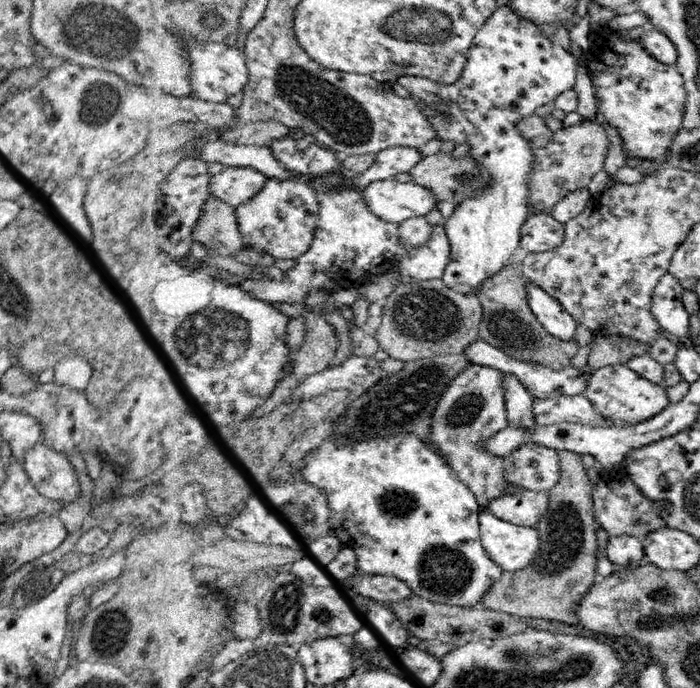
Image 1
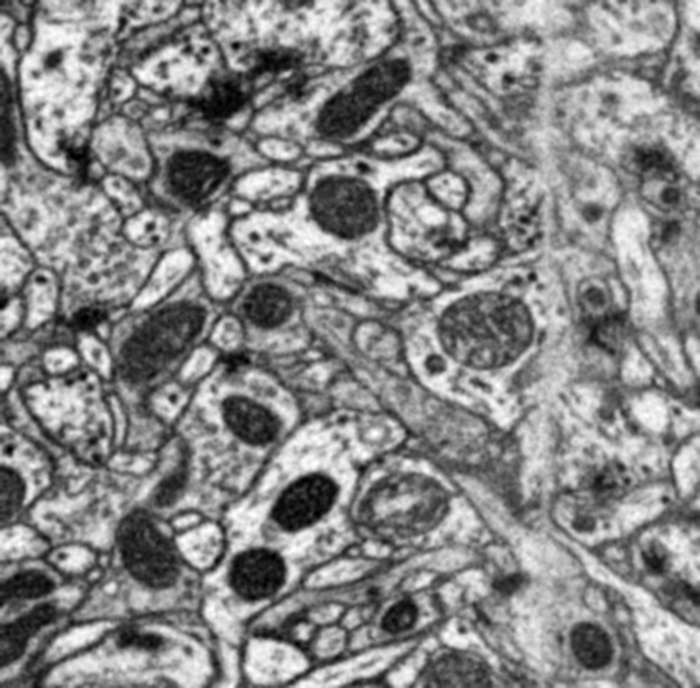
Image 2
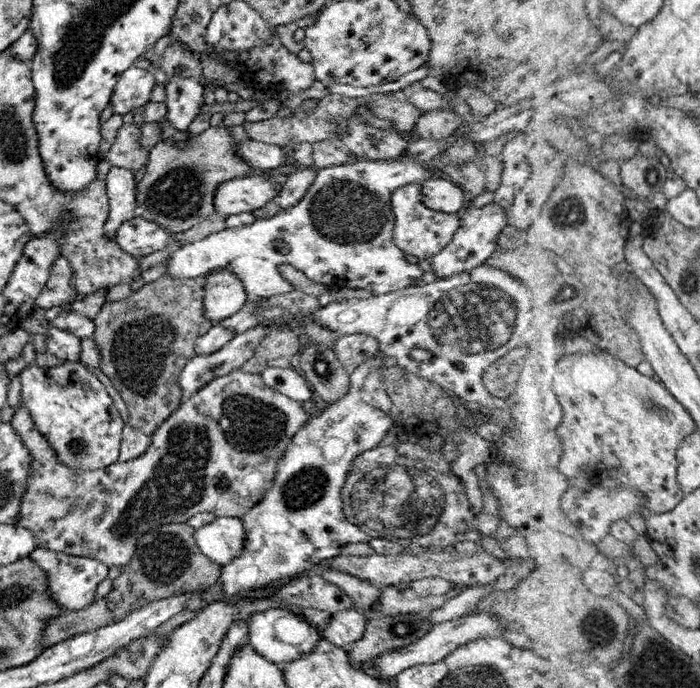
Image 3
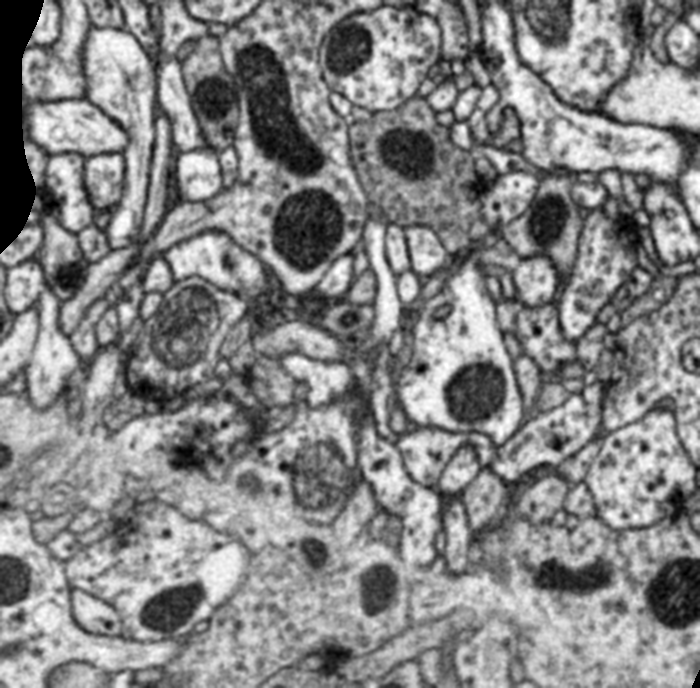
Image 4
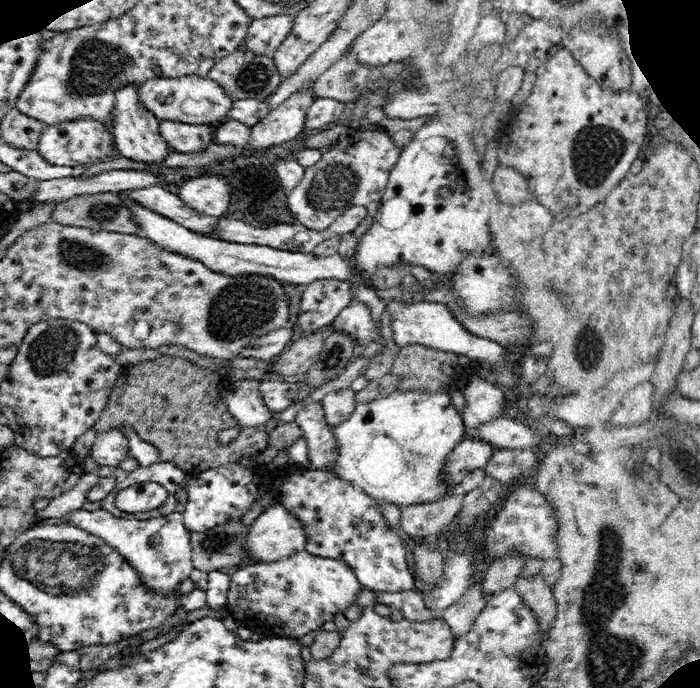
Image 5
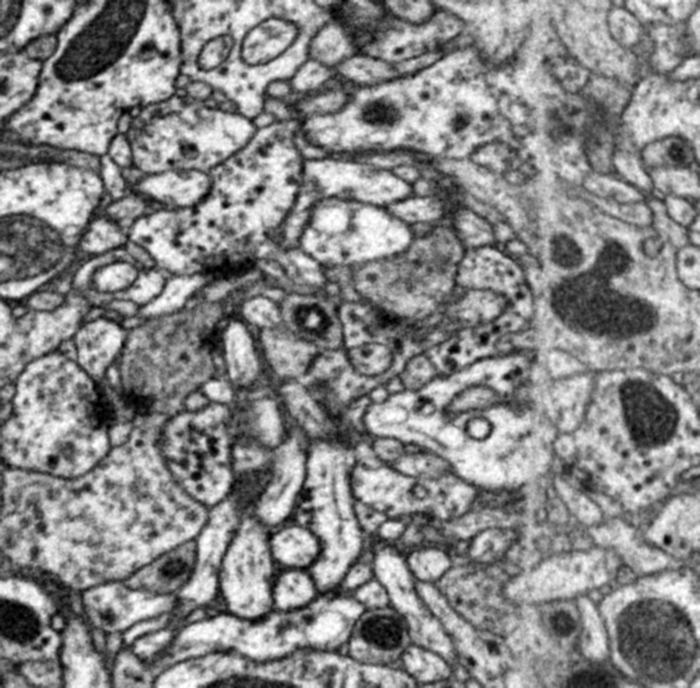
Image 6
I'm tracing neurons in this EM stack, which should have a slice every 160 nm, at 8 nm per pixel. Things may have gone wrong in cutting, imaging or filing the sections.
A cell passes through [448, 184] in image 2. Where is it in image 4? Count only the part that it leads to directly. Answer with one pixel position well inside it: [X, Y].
[463, 466]

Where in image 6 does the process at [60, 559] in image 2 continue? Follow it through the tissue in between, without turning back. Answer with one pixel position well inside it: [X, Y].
[11, 619]

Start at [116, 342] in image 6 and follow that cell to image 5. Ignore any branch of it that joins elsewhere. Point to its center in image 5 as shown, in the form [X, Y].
[110, 447]

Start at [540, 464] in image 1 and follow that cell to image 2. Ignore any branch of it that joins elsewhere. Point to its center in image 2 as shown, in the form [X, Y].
[120, 461]

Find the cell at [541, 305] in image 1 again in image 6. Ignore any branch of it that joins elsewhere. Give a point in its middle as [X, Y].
[344, 233]

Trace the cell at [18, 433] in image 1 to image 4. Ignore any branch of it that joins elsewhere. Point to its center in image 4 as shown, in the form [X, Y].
[95, 618]

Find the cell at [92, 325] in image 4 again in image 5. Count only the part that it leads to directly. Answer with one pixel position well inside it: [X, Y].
[346, 81]

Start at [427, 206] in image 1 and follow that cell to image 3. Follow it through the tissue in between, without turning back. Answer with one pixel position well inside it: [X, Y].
[243, 194]

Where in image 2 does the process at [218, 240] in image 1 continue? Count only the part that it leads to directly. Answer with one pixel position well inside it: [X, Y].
[485, 184]

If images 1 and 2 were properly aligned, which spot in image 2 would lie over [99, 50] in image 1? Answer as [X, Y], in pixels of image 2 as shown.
[614, 58]

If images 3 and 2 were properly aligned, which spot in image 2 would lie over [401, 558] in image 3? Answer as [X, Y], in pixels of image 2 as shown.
[402, 555]

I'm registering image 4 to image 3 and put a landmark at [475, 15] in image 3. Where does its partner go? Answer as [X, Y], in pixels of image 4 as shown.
[618, 584]

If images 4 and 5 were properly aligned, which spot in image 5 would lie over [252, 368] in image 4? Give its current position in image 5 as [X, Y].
[372, 247]

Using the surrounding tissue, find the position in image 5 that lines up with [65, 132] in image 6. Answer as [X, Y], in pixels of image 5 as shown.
[177, 655]

